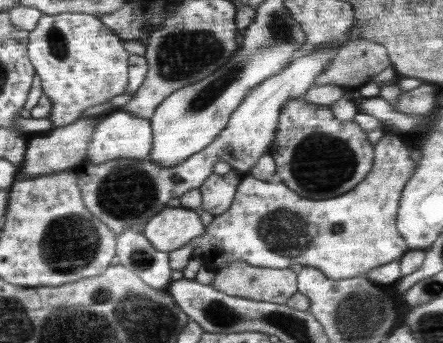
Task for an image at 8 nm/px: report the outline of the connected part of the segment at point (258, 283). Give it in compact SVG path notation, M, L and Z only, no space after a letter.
M233 261L233 263L225 263L223 269L215 272L215 279L211 286L227 295L279 305L286 304L289 307L294 307L297 311L308 311L311 307L311 300L307 295L297 291L297 275L291 268L267 269L265 267L265 269L261 269L261 267L243 263L243 261Z

